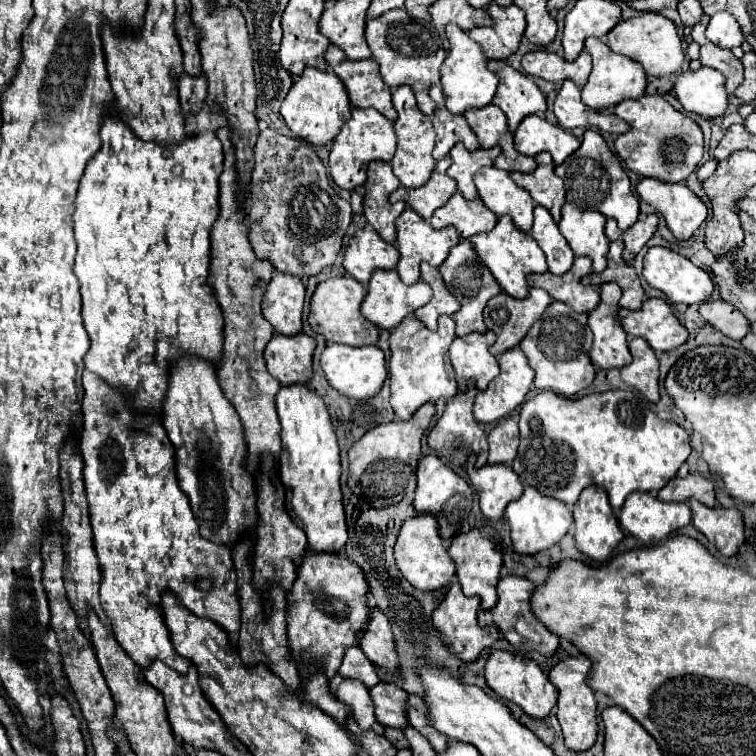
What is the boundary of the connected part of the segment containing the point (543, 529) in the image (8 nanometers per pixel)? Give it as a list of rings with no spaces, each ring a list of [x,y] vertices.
[[[526,487],[520,499],[508,503],[506,519],[510,523],[510,535],[512,535],[514,549],[522,555],[534,555],[544,549],[550,549],[568,533],[570,525],[574,523],[572,505],[560,503],[558,499],[552,499],[552,497],[544,497],[534,487]]]

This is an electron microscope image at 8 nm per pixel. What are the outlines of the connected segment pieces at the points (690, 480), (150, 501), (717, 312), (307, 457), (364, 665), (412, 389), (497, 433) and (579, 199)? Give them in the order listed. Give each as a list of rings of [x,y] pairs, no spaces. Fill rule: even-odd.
[[[690,473],[688,477],[676,477],[674,485],[672,481],[668,481],[658,493],[660,501],[688,501],[690,497],[696,497],[708,507],[714,507],[716,503],[712,483],[698,473]]]
[[[84,371],[82,385],[84,385],[84,401],[82,401],[84,429],[80,435],[80,455],[84,461],[84,483],[90,507],[90,525],[94,531],[94,551],[98,555],[102,571],[102,585],[100,585],[102,607],[106,615],[114,621],[116,641],[140,667],[146,667],[148,661],[152,659],[160,659],[168,667],[186,673],[190,661],[180,657],[170,643],[170,635],[160,607],[162,593],[164,589],[172,589],[186,609],[194,611],[194,615],[198,617],[212,619],[214,623],[218,623],[222,629],[230,633],[232,645],[236,645],[242,609],[238,601],[232,549],[228,545],[216,545],[200,535],[200,527],[190,509],[190,501],[176,481],[174,447],[164,427],[152,427],[152,433],[144,433],[142,427],[126,425],[122,421],[122,417],[126,417],[124,413],[130,413],[126,399],[116,387],[104,383],[104,379],[98,379],[98,375]],[[164,555],[170,555],[172,565],[168,567],[162,565]]]
[[[706,301],[706,303],[702,303],[700,315],[712,327],[722,331],[730,339],[740,341],[750,333],[750,321],[726,301]]]
[[[284,385],[276,393],[276,409],[282,423],[280,479],[288,489],[294,523],[304,529],[312,551],[338,553],[348,541],[348,527],[340,491],[340,449],[330,413],[322,397],[306,385]]]
[[[358,645],[348,647],[338,673],[342,677],[348,677],[348,679],[358,679],[358,681],[366,683],[368,687],[374,687],[380,681],[378,675],[376,675],[374,663],[360,651]]]
[[[408,315],[398,327],[392,329],[392,335],[390,335],[390,351],[392,351],[390,405],[402,421],[408,421],[414,415],[414,411],[420,409],[420,405],[428,401],[434,403],[440,397],[452,399],[458,393],[455,371],[448,355],[448,348],[454,341],[454,337],[456,337],[456,323],[448,315],[440,317],[436,331],[430,331],[414,315]]]
[[[502,419],[490,433],[488,433],[488,443],[490,443],[490,457],[488,463],[504,463],[510,465],[516,457],[518,451],[518,423],[514,419]]]
[[[586,131],[578,151],[574,151],[562,165],[556,167],[556,175],[566,185],[566,201],[578,205],[580,209],[598,211],[606,217],[616,219],[622,231],[638,221],[638,199],[632,195],[630,179],[622,169],[620,159],[608,149],[600,133]]]

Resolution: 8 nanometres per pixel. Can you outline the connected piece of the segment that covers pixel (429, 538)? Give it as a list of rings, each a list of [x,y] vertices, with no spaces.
[[[416,515],[402,523],[402,529],[400,529],[396,545],[394,545],[394,557],[396,557],[398,569],[408,579],[408,583],[420,591],[442,589],[450,583],[452,577],[456,577],[456,573],[454,573],[456,563],[450,559],[446,541],[440,537],[438,523],[432,515]]]

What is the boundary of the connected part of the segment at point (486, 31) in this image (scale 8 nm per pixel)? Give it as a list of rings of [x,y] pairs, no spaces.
[[[494,1],[486,11],[494,23],[490,27],[476,27],[468,35],[480,43],[486,59],[508,59],[518,49],[526,31],[524,11],[516,5],[500,7]]]

